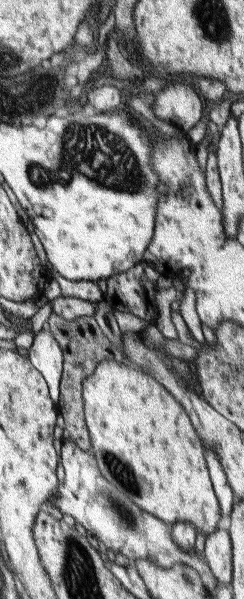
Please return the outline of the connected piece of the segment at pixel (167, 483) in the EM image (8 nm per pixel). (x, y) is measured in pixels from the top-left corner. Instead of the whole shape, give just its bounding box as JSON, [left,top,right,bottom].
[82,361,222,535]

